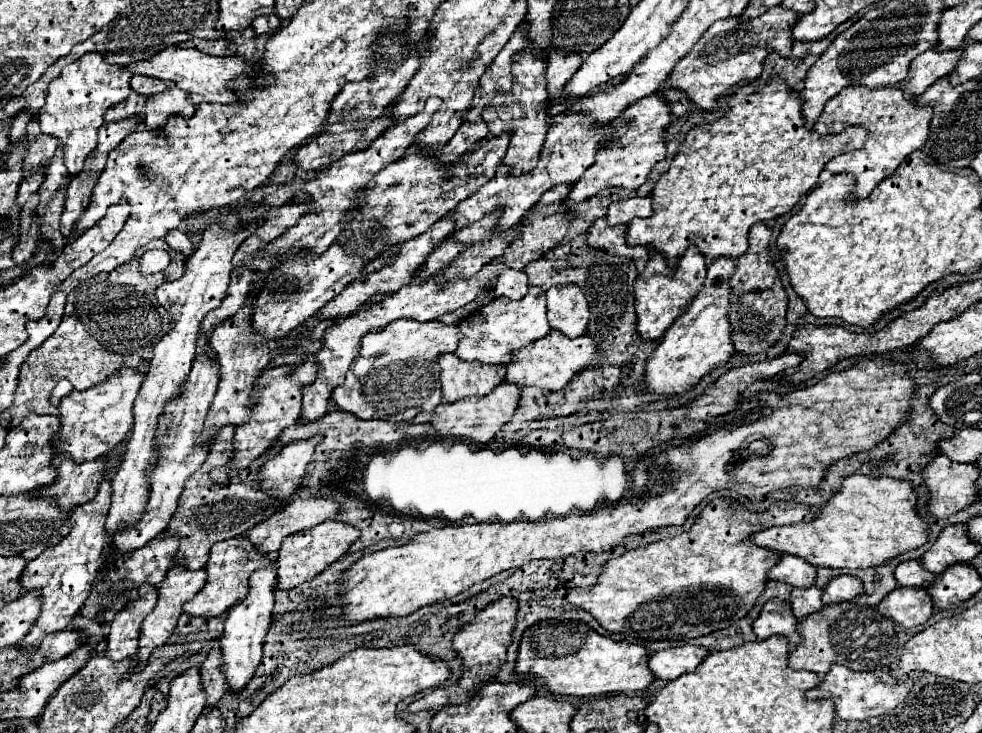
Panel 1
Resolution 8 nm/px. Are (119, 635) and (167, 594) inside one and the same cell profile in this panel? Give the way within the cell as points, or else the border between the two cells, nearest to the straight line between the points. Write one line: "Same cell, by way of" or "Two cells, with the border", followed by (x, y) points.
Two cells, with the border (137, 654), (139, 649), (141, 626), (144, 622), (144, 619), (154, 610), (154, 607), (156, 607), (157, 605), (158, 587)

